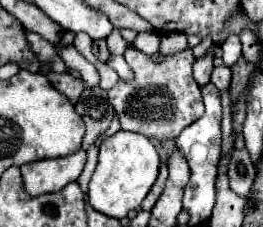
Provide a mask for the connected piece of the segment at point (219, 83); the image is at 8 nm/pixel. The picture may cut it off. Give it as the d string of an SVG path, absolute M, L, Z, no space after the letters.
M215 66L215 68L213 68L213 74L211 74L211 82L213 82L221 92L227 90L229 84L231 84L231 68L227 68L227 66Z

